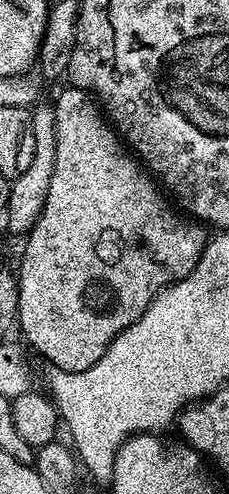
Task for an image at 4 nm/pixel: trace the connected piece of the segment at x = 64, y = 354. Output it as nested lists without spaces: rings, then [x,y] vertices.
[[[75,87],[67,88],[57,95],[56,101],[54,100],[58,151],[54,155],[54,175],[50,179],[50,195],[46,195],[46,207],[42,207],[42,215],[26,235],[25,241],[28,242],[25,243],[24,254],[20,257],[18,329],[24,332],[25,339],[49,361],[49,366],[62,371],[86,371],[86,367],[94,367],[94,363],[98,363],[98,359],[102,359],[102,355],[106,355],[113,339],[131,327],[142,315],[142,311],[146,311],[146,307],[150,307],[156,294],[163,291],[168,285],[174,285],[176,282],[186,279],[186,275],[190,275],[190,271],[194,271],[202,251],[209,243],[210,233],[201,222],[189,219],[173,208],[169,198],[162,192],[161,186],[145,172],[141,162],[126,148],[125,142],[112,128],[107,116],[102,112],[101,106],[97,104],[92,94],[85,93],[83,89]]]

